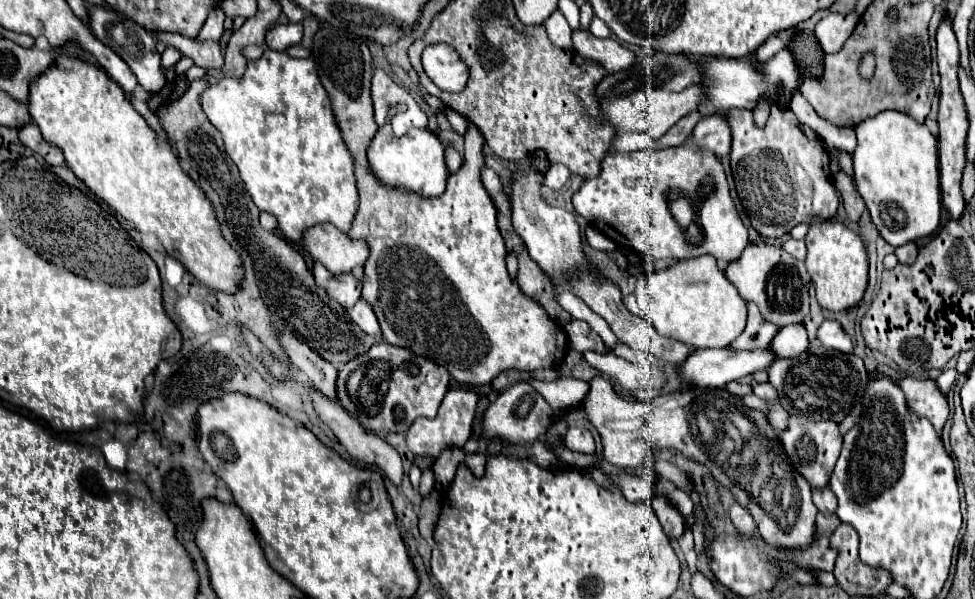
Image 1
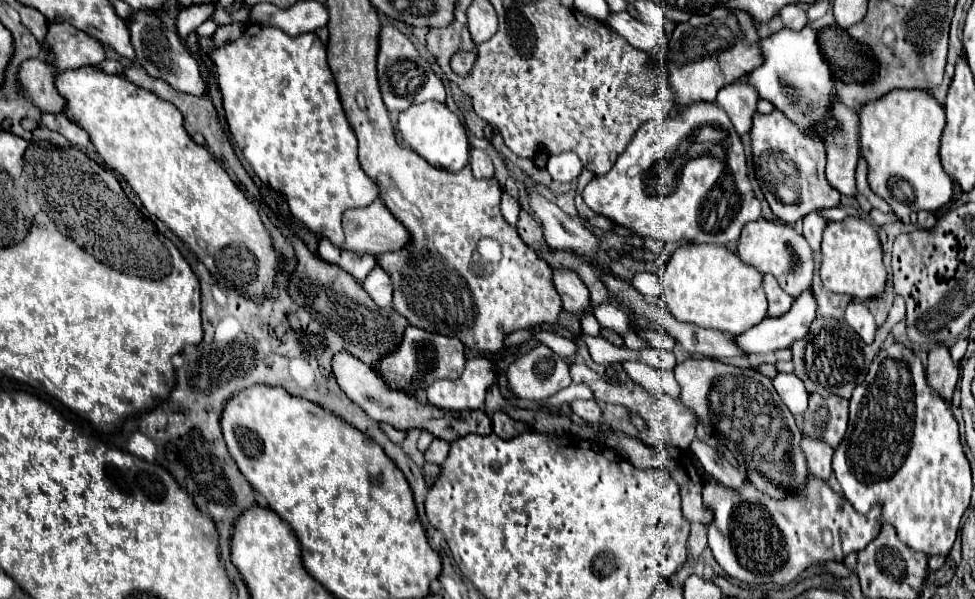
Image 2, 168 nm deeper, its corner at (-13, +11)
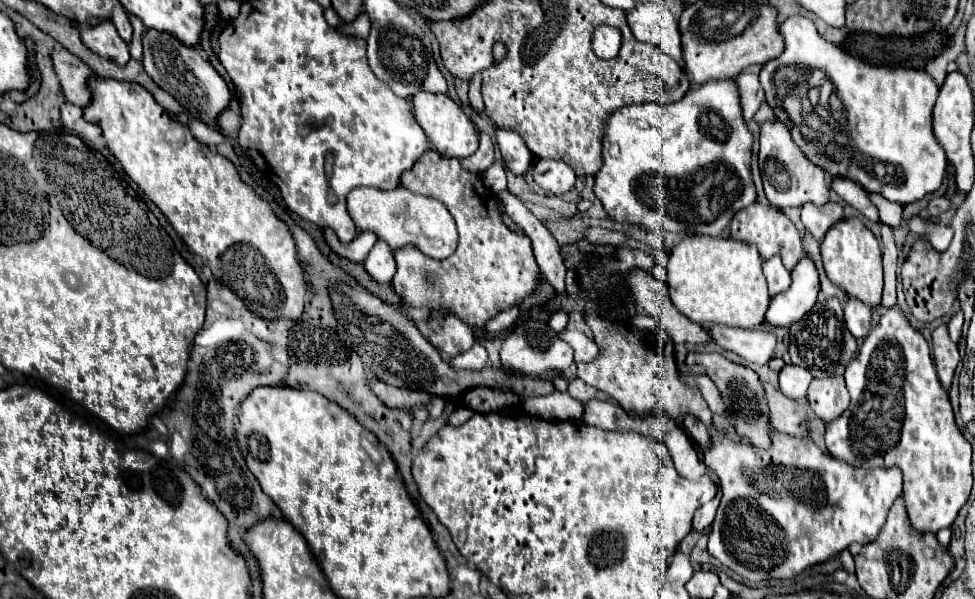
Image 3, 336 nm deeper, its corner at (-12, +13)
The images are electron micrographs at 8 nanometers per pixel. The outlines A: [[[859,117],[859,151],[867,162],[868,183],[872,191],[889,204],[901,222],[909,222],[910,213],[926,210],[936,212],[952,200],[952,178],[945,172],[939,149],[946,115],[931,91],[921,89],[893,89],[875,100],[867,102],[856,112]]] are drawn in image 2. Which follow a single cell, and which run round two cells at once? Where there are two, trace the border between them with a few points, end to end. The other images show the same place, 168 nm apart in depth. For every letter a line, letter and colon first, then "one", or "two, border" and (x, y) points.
A: one

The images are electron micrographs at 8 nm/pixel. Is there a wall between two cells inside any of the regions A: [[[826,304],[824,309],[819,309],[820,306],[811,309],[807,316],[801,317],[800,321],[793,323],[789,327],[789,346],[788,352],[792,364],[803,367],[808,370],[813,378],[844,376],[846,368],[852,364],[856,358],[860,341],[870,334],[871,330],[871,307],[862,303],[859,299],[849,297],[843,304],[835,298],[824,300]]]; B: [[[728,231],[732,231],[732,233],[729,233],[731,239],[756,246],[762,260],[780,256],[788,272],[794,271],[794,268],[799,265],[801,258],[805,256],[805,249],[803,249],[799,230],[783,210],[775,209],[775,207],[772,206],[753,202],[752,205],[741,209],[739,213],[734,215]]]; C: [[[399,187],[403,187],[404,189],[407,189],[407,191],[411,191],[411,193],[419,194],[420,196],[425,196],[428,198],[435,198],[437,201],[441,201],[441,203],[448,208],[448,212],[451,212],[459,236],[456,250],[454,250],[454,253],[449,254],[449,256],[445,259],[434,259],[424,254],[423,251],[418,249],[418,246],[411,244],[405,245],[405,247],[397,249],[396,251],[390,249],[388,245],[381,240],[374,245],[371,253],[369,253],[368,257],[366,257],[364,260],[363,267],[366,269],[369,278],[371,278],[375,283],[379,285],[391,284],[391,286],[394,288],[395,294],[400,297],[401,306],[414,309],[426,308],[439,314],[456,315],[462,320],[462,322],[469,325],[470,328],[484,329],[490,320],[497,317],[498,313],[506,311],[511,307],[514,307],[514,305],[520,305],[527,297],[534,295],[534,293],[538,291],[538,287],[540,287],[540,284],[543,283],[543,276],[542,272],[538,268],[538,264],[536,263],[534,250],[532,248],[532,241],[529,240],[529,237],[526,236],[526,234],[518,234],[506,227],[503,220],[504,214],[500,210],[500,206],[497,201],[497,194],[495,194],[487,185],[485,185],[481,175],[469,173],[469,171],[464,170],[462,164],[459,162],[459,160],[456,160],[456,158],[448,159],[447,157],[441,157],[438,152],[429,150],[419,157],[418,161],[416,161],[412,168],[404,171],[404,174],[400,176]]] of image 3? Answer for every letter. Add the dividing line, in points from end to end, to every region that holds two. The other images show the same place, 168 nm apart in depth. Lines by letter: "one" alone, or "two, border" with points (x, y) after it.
A: two, border (843, 304), (844, 324), (859, 341)
B: one
C: two, border (393, 251), (396, 267), (390, 281), (391, 283)

